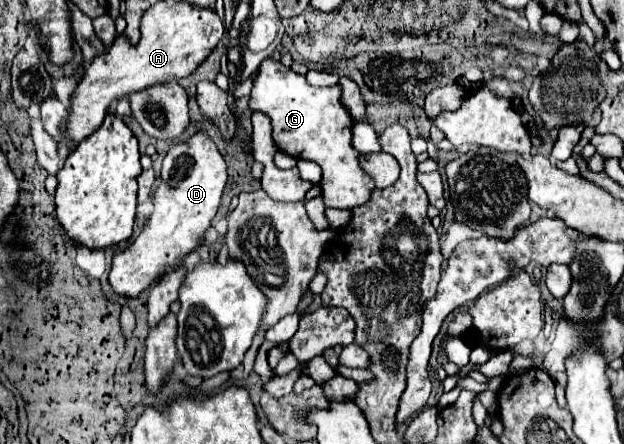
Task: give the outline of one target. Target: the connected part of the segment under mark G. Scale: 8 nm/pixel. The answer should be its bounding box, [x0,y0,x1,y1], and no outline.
[250,57,374,209]

